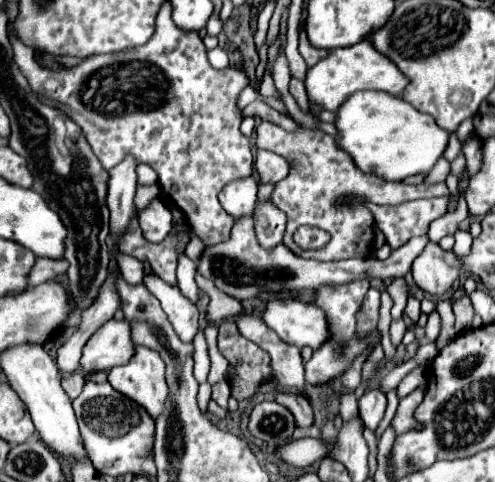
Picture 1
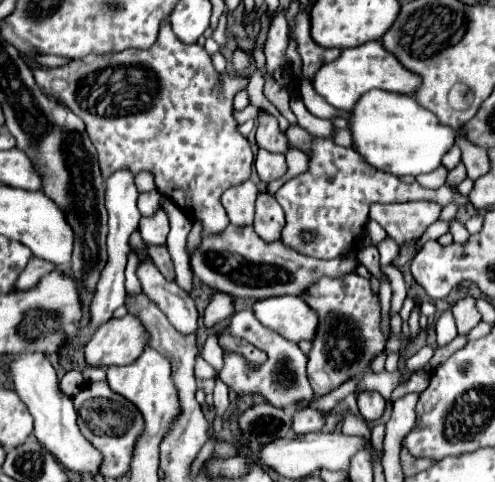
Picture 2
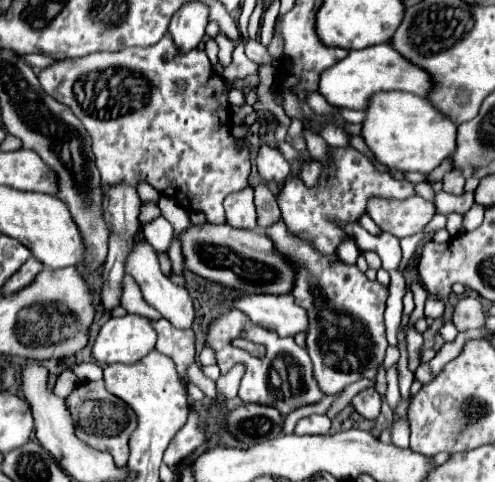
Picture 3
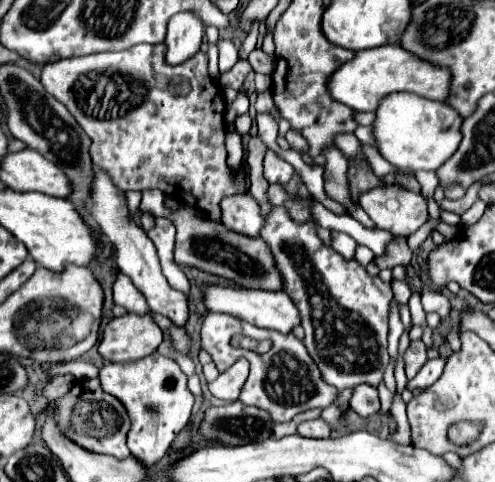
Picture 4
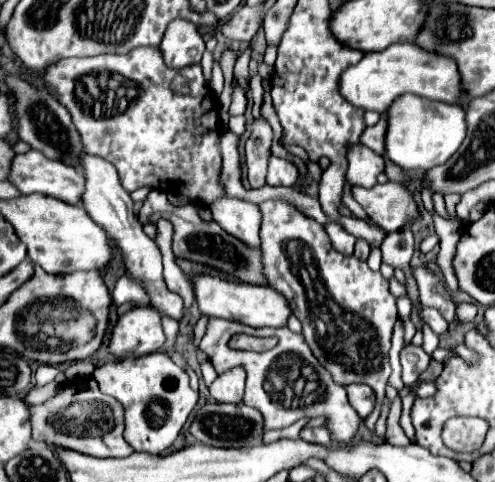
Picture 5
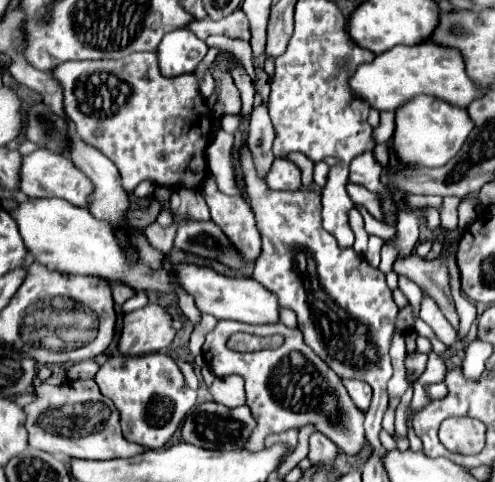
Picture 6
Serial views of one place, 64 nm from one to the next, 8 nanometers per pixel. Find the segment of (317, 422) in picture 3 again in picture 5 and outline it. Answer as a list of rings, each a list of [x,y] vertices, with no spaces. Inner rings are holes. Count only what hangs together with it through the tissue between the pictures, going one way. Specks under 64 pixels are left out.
[[[304,428],[300,432],[300,438],[308,440],[308,442],[314,442],[314,444],[324,444],[328,448],[332,446],[332,438],[330,438],[330,432],[326,428],[312,428],[312,430]]]

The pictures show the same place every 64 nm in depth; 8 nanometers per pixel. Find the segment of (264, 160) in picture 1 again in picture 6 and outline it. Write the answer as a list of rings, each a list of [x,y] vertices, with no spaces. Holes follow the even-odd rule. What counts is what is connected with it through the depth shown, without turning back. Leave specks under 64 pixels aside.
[[[276,158],[274,164],[272,164],[272,168],[270,168],[270,172],[268,172],[268,176],[266,176],[266,182],[274,190],[290,190],[290,192],[296,192],[302,186],[300,168],[292,160]]]

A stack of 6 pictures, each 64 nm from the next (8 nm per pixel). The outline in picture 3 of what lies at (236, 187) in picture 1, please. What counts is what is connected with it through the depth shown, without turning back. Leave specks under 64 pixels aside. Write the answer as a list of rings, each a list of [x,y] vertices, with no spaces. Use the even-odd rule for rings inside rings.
[[[250,186],[242,192],[228,194],[224,200],[224,210],[228,226],[242,230],[256,230],[256,206]]]

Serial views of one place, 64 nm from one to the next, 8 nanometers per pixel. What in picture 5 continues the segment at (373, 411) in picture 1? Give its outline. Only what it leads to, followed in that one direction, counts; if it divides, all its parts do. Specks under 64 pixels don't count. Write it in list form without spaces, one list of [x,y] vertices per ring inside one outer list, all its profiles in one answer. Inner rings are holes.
[[[348,384],[346,392],[348,392],[348,400],[354,406],[354,410],[362,418],[366,418],[374,408],[374,392],[372,392],[372,388],[368,388],[368,384]]]

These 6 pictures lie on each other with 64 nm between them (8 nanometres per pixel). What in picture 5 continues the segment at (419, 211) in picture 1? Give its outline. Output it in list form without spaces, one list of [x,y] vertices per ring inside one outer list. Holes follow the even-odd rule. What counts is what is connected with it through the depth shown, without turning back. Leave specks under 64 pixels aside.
[[[396,182],[376,184],[374,188],[352,186],[352,196],[386,232],[400,230],[418,214],[414,198]]]

